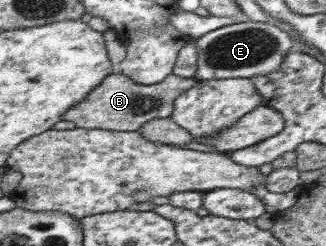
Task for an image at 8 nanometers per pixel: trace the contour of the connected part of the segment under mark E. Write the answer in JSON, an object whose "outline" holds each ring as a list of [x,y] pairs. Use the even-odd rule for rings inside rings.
{"outline":[[[246,19],[209,31],[194,40],[197,52],[196,81],[213,79],[249,78],[267,75],[281,65],[282,57],[294,49],[291,38],[281,28],[271,23]]]}

